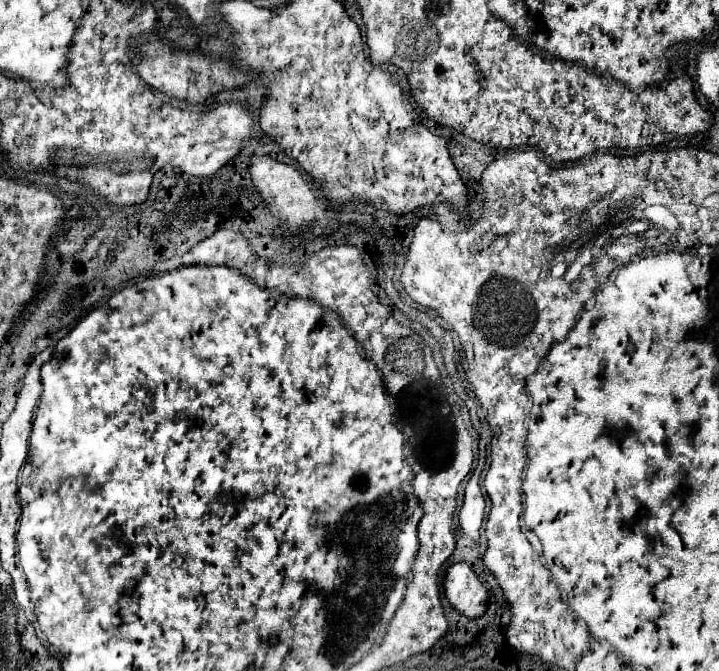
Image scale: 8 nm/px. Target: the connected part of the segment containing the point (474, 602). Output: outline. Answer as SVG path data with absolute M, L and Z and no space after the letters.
M454 563L446 571L444 595L450 605L464 617L476 619L486 611L488 591L466 563Z

